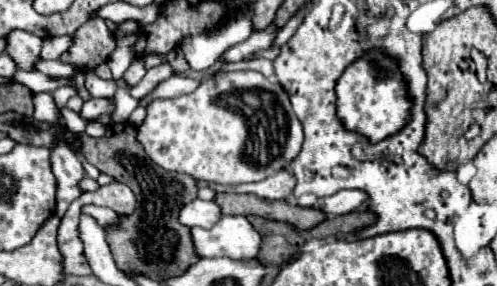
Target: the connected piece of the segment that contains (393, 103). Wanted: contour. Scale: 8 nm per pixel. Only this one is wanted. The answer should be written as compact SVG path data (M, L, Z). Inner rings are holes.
M370 50L366 58L350 64L336 86L338 94L338 116L342 118L348 130L360 132L370 142L380 142L390 134L396 134L406 122L410 114L410 100L406 92L406 84L402 82L402 74L398 64L386 58L380 50Z

